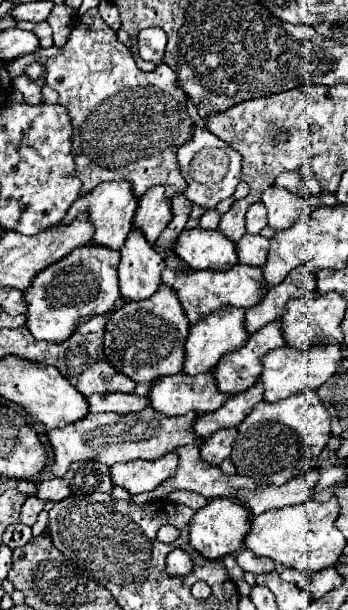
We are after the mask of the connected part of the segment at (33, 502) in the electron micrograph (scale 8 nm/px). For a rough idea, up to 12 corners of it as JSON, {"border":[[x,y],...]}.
{"border":[[28,496],[22,506],[20,522],[34,526],[44,500]]}

